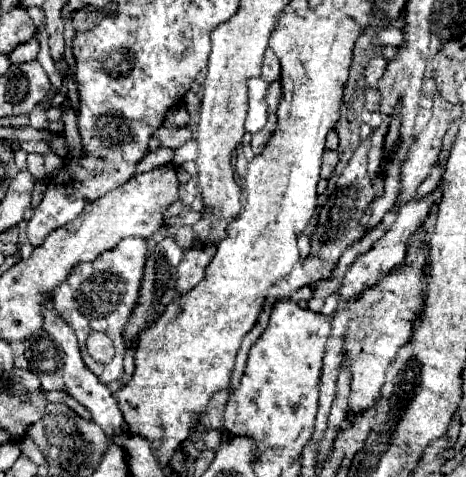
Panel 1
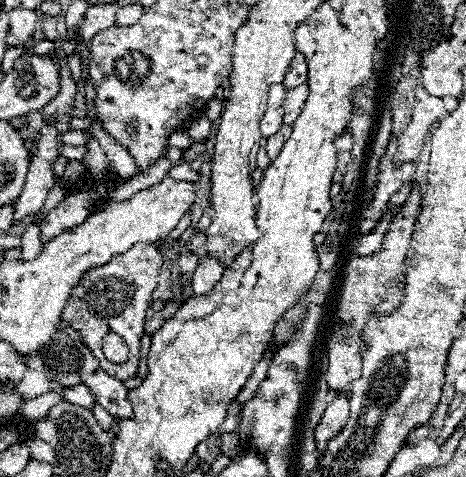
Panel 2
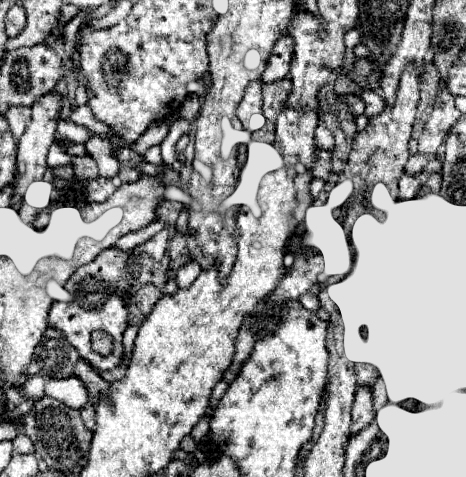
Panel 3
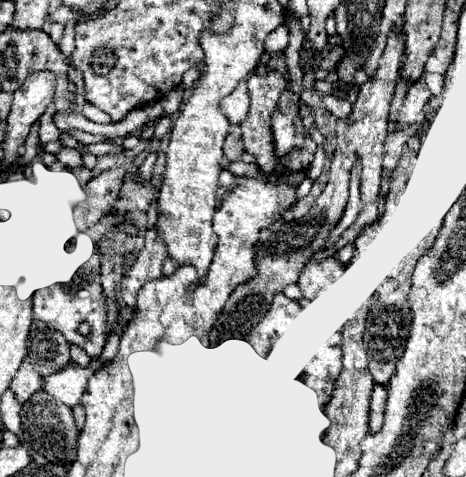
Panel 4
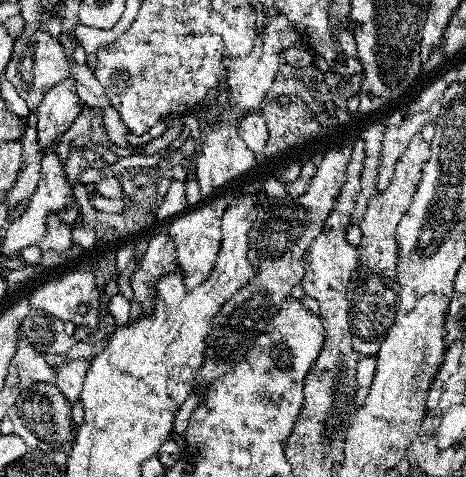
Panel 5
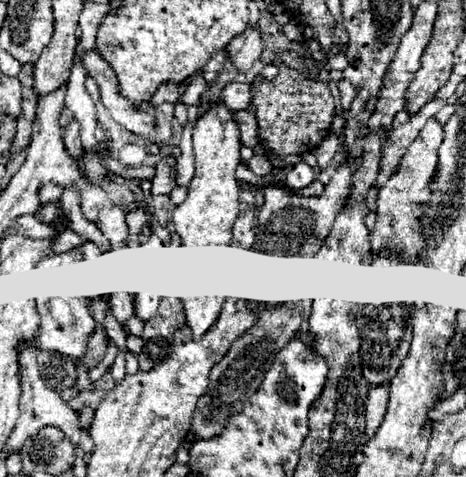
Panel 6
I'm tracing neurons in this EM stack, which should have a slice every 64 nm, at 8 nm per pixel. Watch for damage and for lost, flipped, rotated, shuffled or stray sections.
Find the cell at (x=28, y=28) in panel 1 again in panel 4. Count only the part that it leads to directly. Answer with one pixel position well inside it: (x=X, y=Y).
(x=4, y=13)

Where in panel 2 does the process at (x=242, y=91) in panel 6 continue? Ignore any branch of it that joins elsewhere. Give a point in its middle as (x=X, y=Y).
(x=272, y=122)

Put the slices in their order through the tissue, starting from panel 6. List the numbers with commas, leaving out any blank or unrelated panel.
6, 5, 4, 3, 2, 1

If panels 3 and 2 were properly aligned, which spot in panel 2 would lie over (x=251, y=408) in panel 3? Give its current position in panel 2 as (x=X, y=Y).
(x=274, y=413)

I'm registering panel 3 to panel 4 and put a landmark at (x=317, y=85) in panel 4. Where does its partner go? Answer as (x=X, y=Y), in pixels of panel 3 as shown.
(x=330, y=93)

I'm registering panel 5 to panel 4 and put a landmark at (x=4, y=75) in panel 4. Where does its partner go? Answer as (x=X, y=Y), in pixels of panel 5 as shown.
(x=24, y=96)

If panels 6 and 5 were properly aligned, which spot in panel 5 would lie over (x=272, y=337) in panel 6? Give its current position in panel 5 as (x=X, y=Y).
(x=265, y=303)

